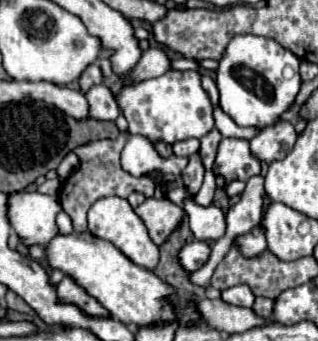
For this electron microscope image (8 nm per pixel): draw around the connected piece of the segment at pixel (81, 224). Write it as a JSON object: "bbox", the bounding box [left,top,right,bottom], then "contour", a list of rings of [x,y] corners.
{"bbox":[59,132,157,234],"contour":[[[120,132],[117,140],[91,140],[85,142],[83,146],[77,146],[73,152],[79,158],[79,168],[73,172],[73,176],[69,176],[63,182],[61,194],[59,194],[59,202],[63,206],[63,210],[71,216],[73,220],[73,228],[77,234],[87,232],[87,210],[101,198],[105,196],[113,196],[113,194],[121,194],[121,198],[129,198],[131,192],[141,192],[143,196],[151,198],[155,194],[157,182],[151,176],[131,176],[127,174],[121,164],[119,164],[119,154],[121,154],[121,144],[127,141],[129,132]]]}

